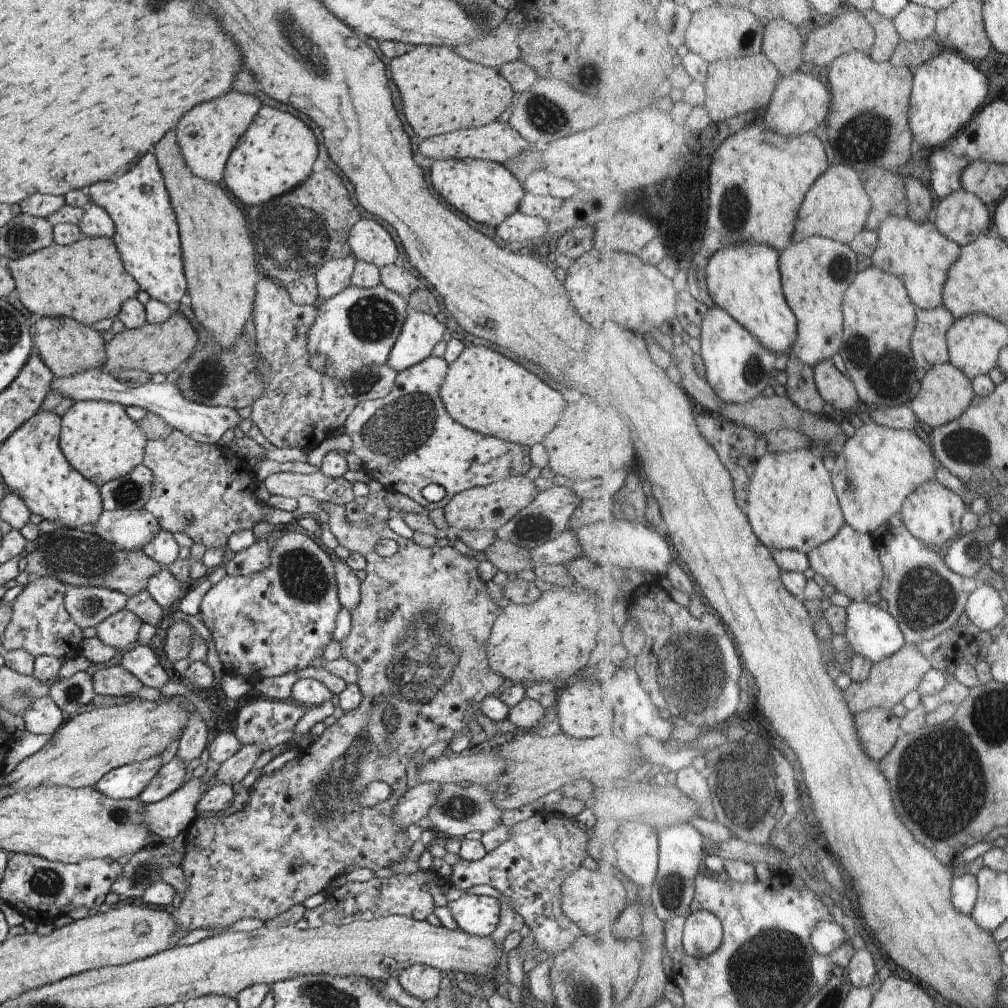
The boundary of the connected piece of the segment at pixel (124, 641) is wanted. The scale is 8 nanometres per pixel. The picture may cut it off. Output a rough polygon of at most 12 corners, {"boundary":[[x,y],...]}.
{"boundary":[[124,608],[98,624],[102,644],[123,650],[143,623]]}

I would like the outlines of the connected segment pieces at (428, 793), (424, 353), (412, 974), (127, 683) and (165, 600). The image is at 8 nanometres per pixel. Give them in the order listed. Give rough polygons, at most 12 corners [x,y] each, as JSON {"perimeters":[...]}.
{"perimeters":[[[422,781],[396,804],[394,824],[407,828],[436,806],[442,784]],[[409,308],[387,365],[400,372],[428,358],[447,330]],[[414,964],[397,977],[421,1001],[434,1000],[444,974]],[[122,665],[93,674],[96,694],[129,696],[144,684]],[[163,568],[145,588],[168,609],[185,593],[184,585]]]}

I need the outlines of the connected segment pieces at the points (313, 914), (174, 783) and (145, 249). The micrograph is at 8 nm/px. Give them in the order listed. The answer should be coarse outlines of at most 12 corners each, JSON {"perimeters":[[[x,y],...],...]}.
{"perimeters":[[[414,874],[346,882],[306,909],[310,926],[404,915],[426,921],[435,908]],[[174,756],[138,796],[144,804],[165,799],[186,778],[188,762]],[[152,152],[90,204],[140,290],[186,294],[170,195]]]}

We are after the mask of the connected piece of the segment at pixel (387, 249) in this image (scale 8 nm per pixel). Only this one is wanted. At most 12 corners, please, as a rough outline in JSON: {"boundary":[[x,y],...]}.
{"boundary":[[361,217],[348,241],[357,260],[379,269],[399,262],[394,240]]}

